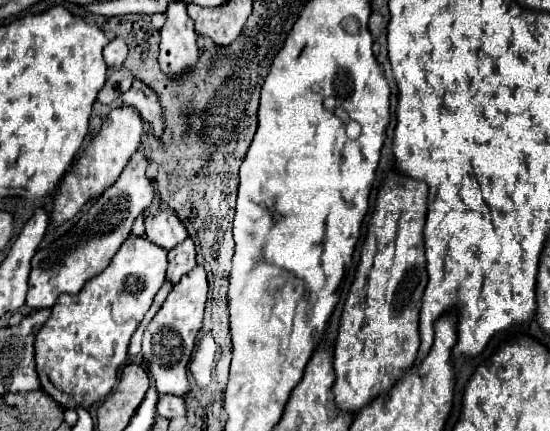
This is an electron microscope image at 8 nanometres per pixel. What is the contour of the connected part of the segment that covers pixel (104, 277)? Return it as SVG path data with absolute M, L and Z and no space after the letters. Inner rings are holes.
M128 236L122 248L114 254L110 264L80 290L72 296L60 296L56 304L52 306L52 314L46 320L46 324L36 332L34 340L34 360L36 360L36 372L42 384L42 390L52 396L60 408L84 408L90 410L94 402L104 400L116 386L118 372L124 366L128 358L128 344L130 336L134 334L136 326L142 322L144 314L148 312L152 298L160 290L166 278L166 250L160 250L160 246L152 246L144 236Z

